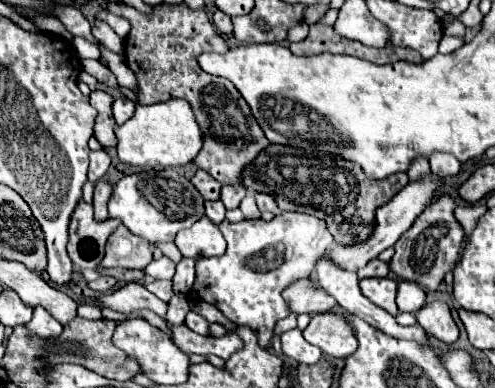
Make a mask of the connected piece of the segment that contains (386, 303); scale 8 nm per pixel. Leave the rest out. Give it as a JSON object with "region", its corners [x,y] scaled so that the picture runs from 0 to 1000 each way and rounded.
{"region":[[[737,716],[725,727],[729,753],[762,789],[770,789],[774,799],[782,799],[786,809],[802,814],[802,784],[798,784],[798,763],[802,763],[802,727],[790,716]]]}

